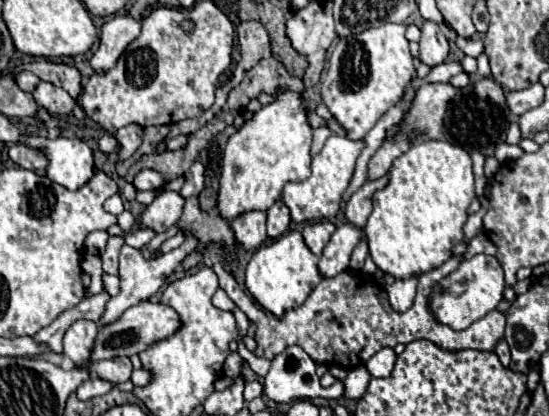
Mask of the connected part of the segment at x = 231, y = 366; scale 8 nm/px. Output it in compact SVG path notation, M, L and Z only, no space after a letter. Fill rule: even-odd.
M232 351L232 353L226 357L223 374L226 377L236 377L236 375L241 372L242 362L242 357L240 357L236 351Z

